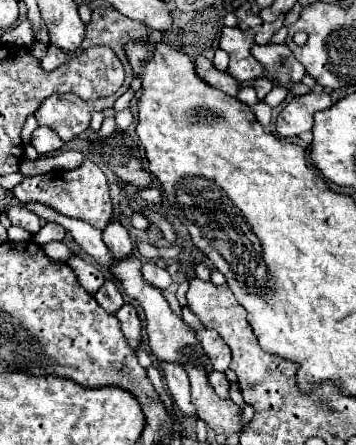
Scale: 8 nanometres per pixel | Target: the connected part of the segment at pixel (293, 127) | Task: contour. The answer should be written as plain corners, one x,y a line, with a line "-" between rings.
311,91
307,95
293,97
289,105
277,117
277,133
281,137
297,137
303,131
311,131
313,127
313,113
327,109
333,105
327,93

